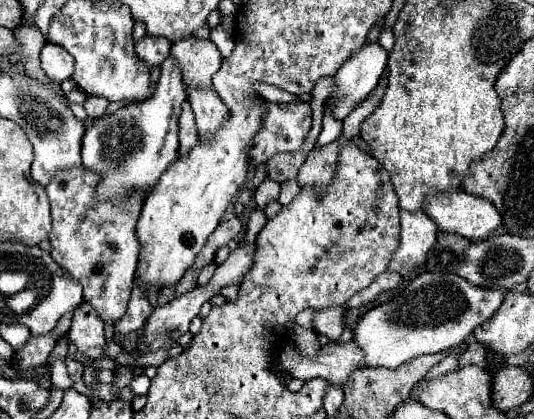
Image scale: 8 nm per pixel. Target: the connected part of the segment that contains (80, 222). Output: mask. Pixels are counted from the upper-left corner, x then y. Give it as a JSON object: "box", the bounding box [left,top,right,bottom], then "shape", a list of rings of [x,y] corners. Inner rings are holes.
{"box":[47,167,143,325],"shape":[[[85,167],[67,169],[55,175],[49,183],[47,195],[53,215],[51,257],[63,267],[71,279],[83,285],[83,301],[99,315],[99,319],[109,325],[123,317],[127,301],[133,289],[133,275],[137,267],[139,241],[135,235],[135,225],[143,207],[141,197],[129,197],[119,207],[109,201],[95,201],[95,187],[99,175]]]}

